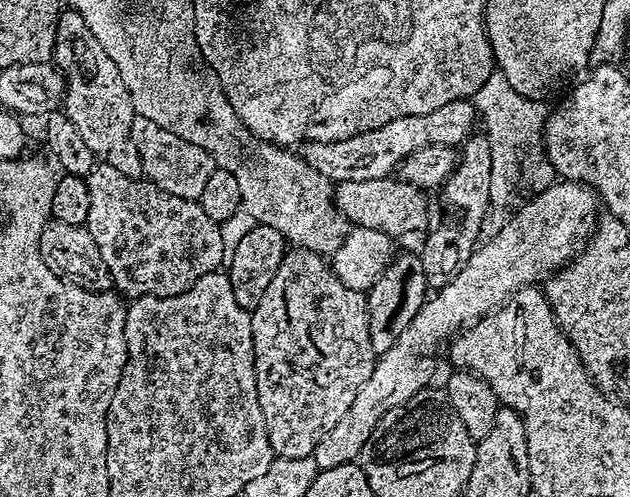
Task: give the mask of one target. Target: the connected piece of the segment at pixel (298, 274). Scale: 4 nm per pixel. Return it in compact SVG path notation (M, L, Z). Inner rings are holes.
M293 247L286 250L279 269L275 269L275 277L271 277L271 285L267 285L267 293L263 293L259 305L252 308L251 333L253 334L251 348L253 371L257 374L257 403L261 406L262 417L265 418L265 435L269 438L266 439L267 445L278 459L310 458L317 442L328 431L335 429L335 425L341 416L340 410L329 411L329 403L325 399L342 399L346 404L355 401L355 393L359 393L359 389L369 380L373 372L375 356L371 349L371 337L369 336L369 309L366 296L355 289L347 289L347 285L343 285L343 281L339 281L339 277L333 271L332 266L322 256L316 255L314 251L309 251L306 247ZM352 359L357 362L357 372L354 375L349 371L344 371L344 367Z

